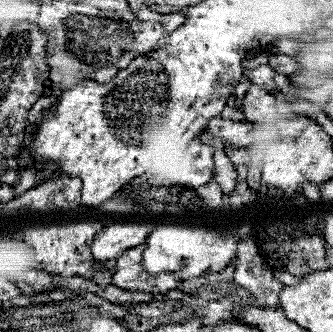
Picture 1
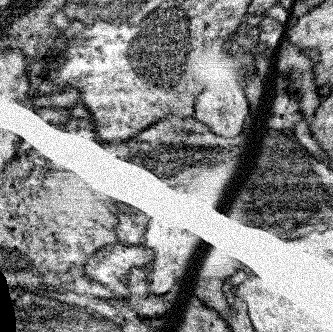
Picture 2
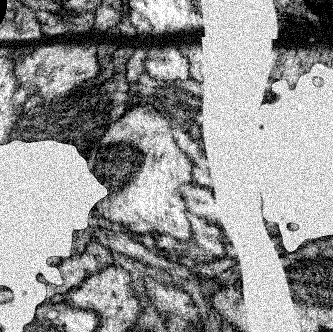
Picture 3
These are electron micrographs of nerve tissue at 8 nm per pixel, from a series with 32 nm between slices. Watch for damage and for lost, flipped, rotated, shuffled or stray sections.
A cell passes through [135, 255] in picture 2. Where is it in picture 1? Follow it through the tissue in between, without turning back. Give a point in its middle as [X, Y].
[115, 240]

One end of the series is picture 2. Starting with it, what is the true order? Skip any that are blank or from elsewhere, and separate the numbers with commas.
2, 3, 1

